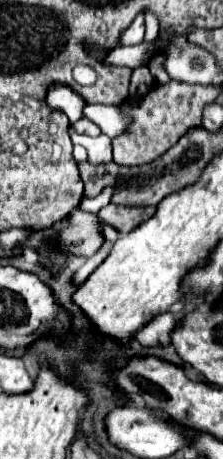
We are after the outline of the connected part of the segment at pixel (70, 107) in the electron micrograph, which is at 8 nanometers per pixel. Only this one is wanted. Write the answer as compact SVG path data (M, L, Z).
M51 87L51 89L47 89L45 103L47 103L47 107L51 111L65 113L69 117L69 123L75 123L81 117L81 109L85 105L85 101L67 87Z

